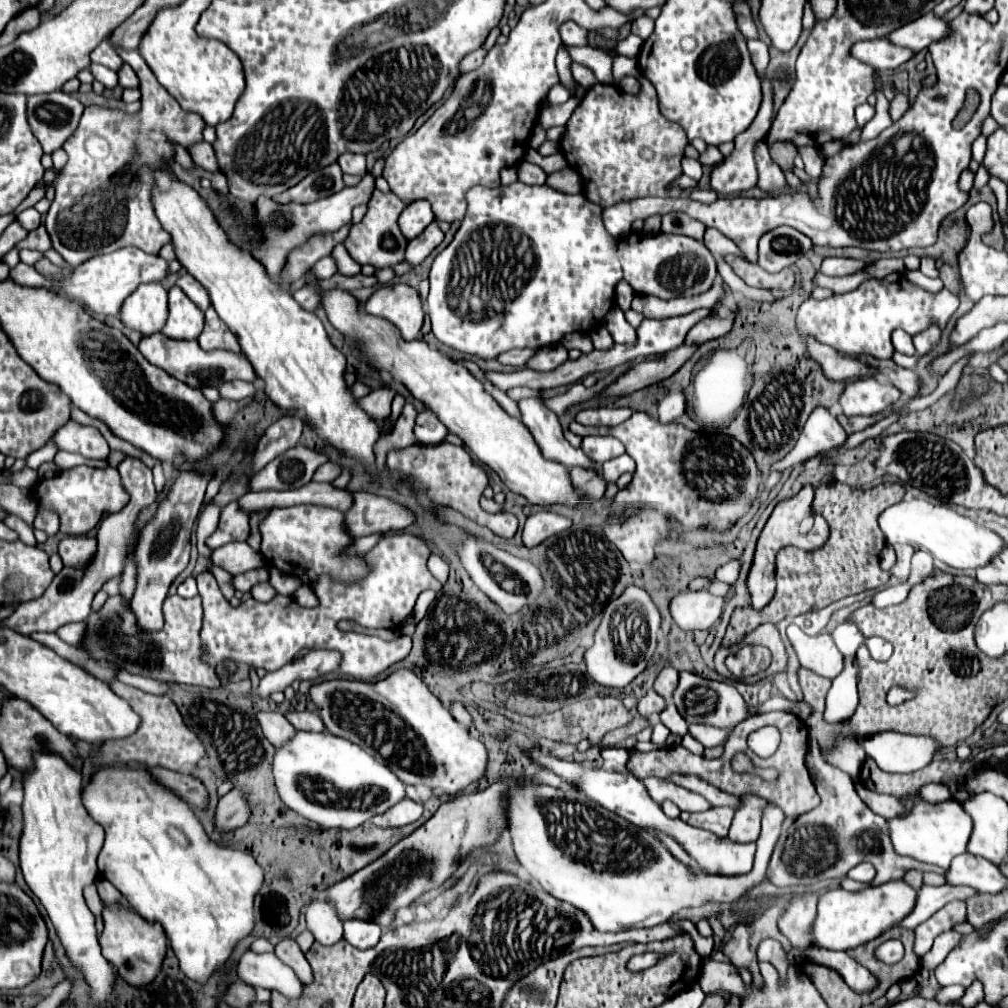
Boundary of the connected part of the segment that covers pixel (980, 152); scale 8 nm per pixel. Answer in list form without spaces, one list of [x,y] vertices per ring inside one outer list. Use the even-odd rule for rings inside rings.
[[[981,135],[973,141],[973,161],[981,163],[981,159],[985,157],[985,149],[987,149],[987,137]]]

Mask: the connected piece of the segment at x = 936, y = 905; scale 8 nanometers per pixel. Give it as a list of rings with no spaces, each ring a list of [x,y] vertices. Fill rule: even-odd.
[[[923,885],[919,889],[919,897],[917,897],[917,905],[913,909],[913,913],[909,917],[905,917],[899,925],[907,927],[907,929],[915,929],[919,923],[927,921],[937,909],[941,909],[943,905],[959,899],[965,901],[973,895],[977,895],[979,891],[973,887],[951,887],[951,885],[941,885],[941,887],[929,887]]]

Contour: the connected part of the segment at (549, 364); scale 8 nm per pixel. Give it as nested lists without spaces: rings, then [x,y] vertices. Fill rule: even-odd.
[[[555,345],[555,347],[539,349],[539,357],[533,357],[531,365],[527,365],[527,367],[535,369],[535,371],[551,371],[565,361],[567,361],[567,349],[561,345]]]

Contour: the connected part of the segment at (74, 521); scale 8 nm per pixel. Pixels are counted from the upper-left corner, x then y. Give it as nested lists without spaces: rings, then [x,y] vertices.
[[[77,465],[61,471],[51,479],[39,479],[31,491],[37,501],[37,509],[53,509],[59,515],[59,531],[65,535],[85,535],[91,531],[105,515],[121,511],[129,503],[129,493],[121,483],[117,469],[95,469],[87,465]]]

